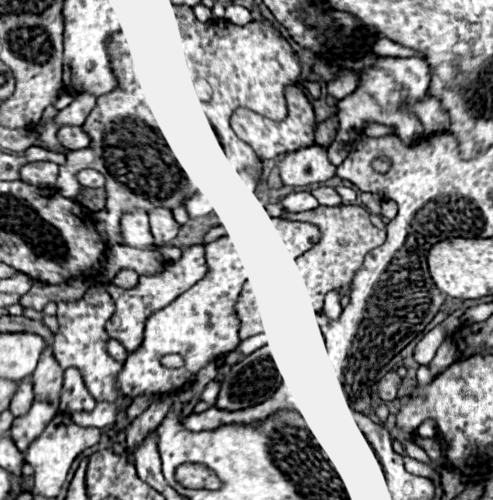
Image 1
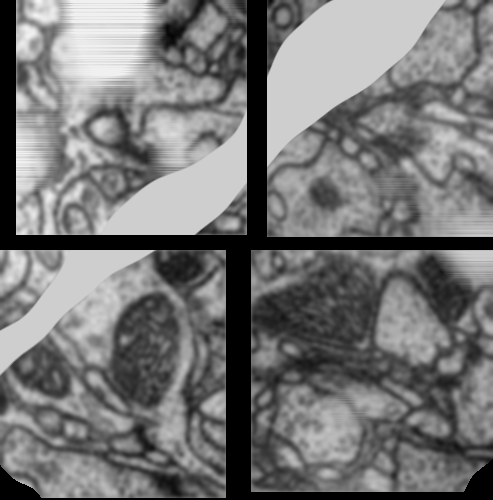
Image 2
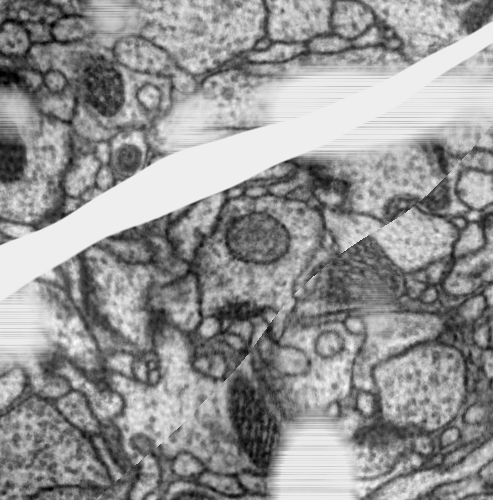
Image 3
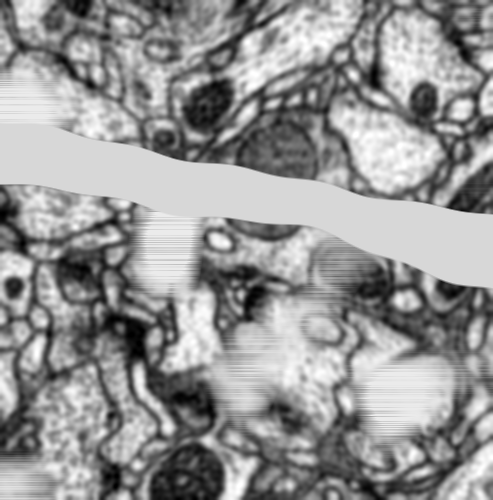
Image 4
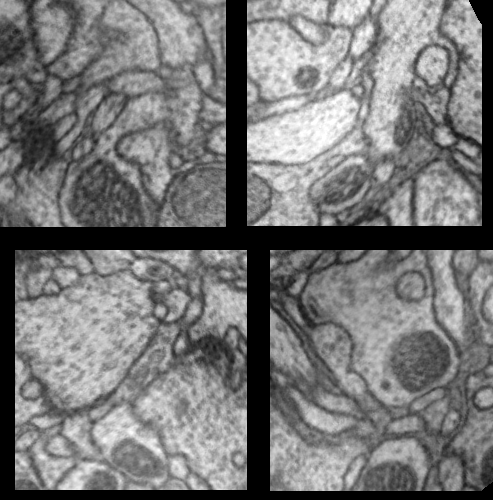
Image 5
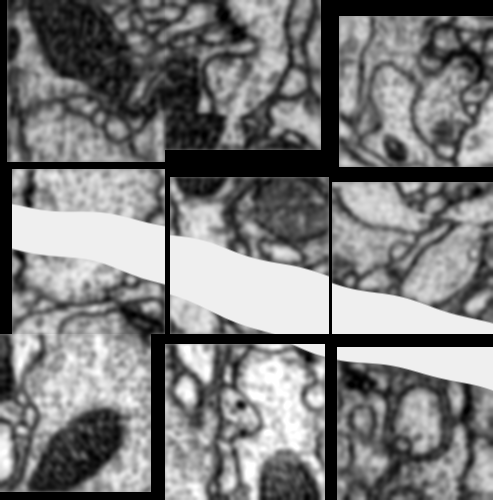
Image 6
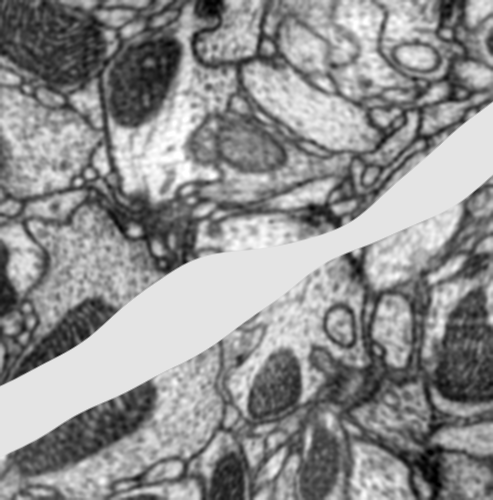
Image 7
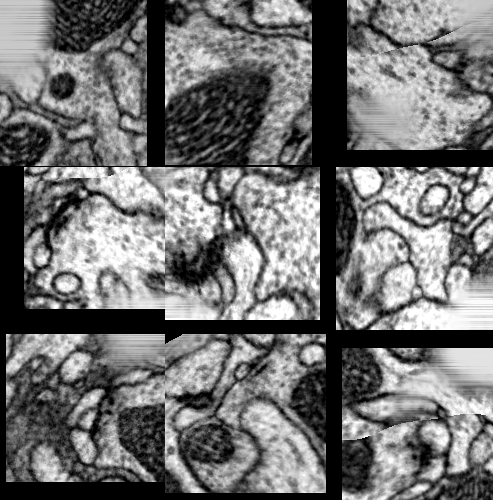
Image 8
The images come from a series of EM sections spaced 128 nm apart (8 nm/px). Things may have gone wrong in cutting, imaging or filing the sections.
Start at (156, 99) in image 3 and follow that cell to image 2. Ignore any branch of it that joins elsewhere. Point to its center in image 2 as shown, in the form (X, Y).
(282, 17)

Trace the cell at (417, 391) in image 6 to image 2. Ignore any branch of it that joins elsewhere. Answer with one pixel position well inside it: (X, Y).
(320, 426)

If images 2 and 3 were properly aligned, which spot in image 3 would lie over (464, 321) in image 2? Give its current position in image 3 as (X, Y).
(461, 210)

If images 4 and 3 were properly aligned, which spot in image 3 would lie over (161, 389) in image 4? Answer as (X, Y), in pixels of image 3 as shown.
(137, 448)

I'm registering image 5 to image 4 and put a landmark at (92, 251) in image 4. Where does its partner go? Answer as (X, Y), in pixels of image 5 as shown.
(164, 360)

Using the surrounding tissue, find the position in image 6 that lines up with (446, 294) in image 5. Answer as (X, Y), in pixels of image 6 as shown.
(357, 465)

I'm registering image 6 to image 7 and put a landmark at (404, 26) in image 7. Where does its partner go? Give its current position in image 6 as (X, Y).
(435, 98)

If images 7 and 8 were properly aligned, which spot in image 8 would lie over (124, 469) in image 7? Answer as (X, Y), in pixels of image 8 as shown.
(272, 139)

